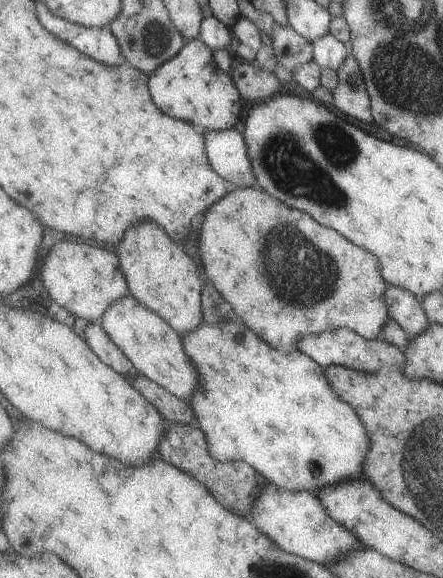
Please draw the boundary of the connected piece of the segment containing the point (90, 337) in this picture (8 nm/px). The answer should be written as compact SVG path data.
M90 321L84 333L85 339L93 348L94 353L118 373L125 375L131 382L136 375L141 374L125 351L122 351L122 348L118 347L118 344L108 335L100 322Z

